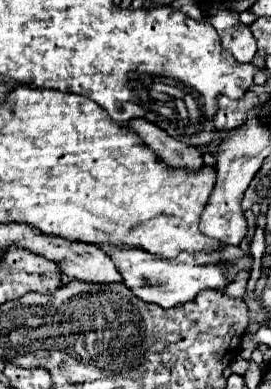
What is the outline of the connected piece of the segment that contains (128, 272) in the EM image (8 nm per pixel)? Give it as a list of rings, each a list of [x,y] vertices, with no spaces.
[[[107,248],[105,252],[113,258],[119,274],[123,276],[125,286],[139,300],[157,304],[161,308],[173,308],[173,306],[191,302],[201,290],[225,290],[241,270],[253,266],[251,254],[243,254],[241,258],[235,258],[233,264],[227,262],[227,274],[225,274],[223,264],[197,264],[189,252],[181,252],[177,258],[171,258],[171,260],[167,260],[159,254],[145,252],[145,250]]]

